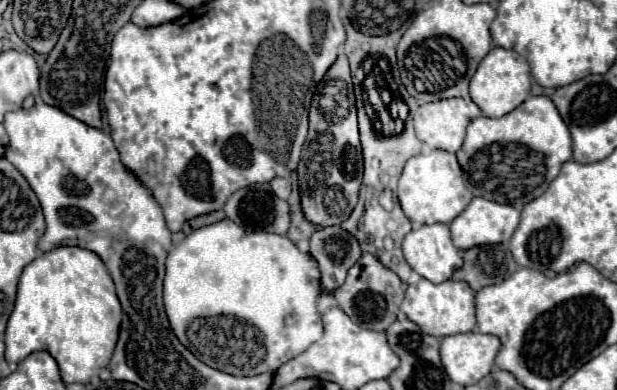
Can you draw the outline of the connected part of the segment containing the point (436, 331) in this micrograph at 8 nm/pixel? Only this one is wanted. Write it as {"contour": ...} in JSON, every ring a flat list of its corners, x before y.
{"contour":[[420,279,418,283,408,285,400,309,426,335,446,337,446,335,454,335,454,333,468,333,476,327,476,301,474,299,476,299,474,291,470,289,468,283,450,279,450,281,434,285,428,279]]}

